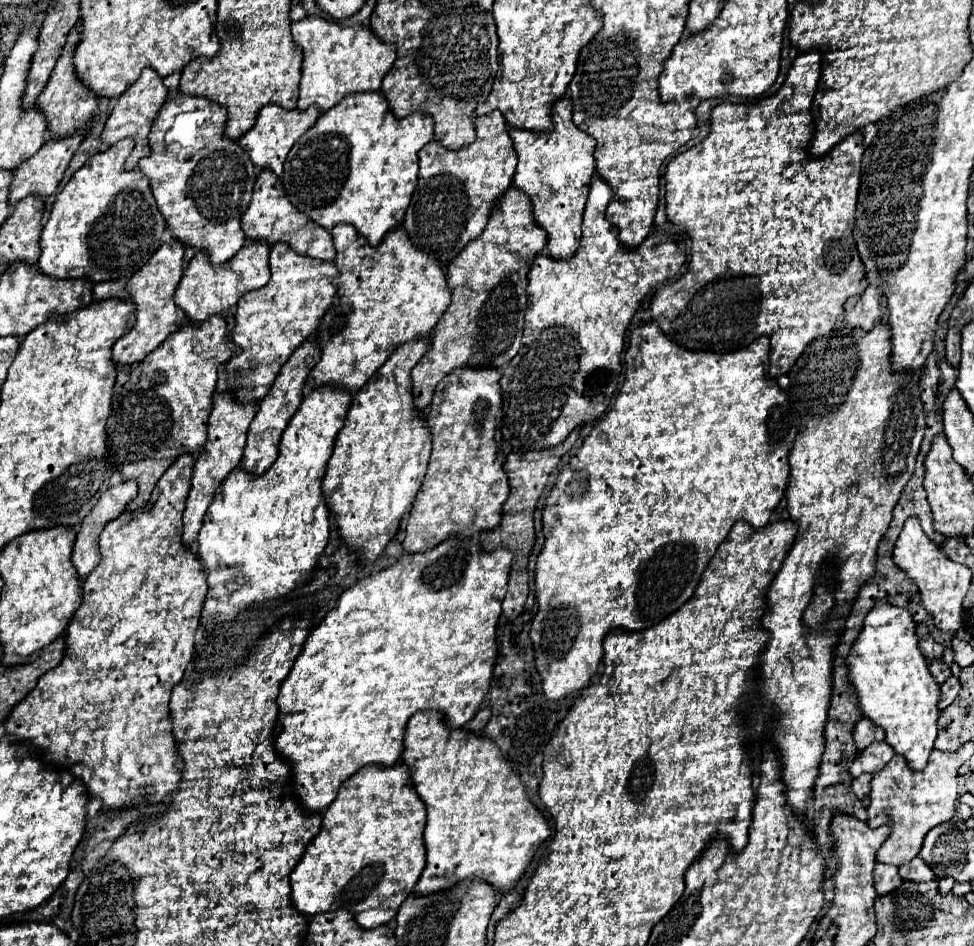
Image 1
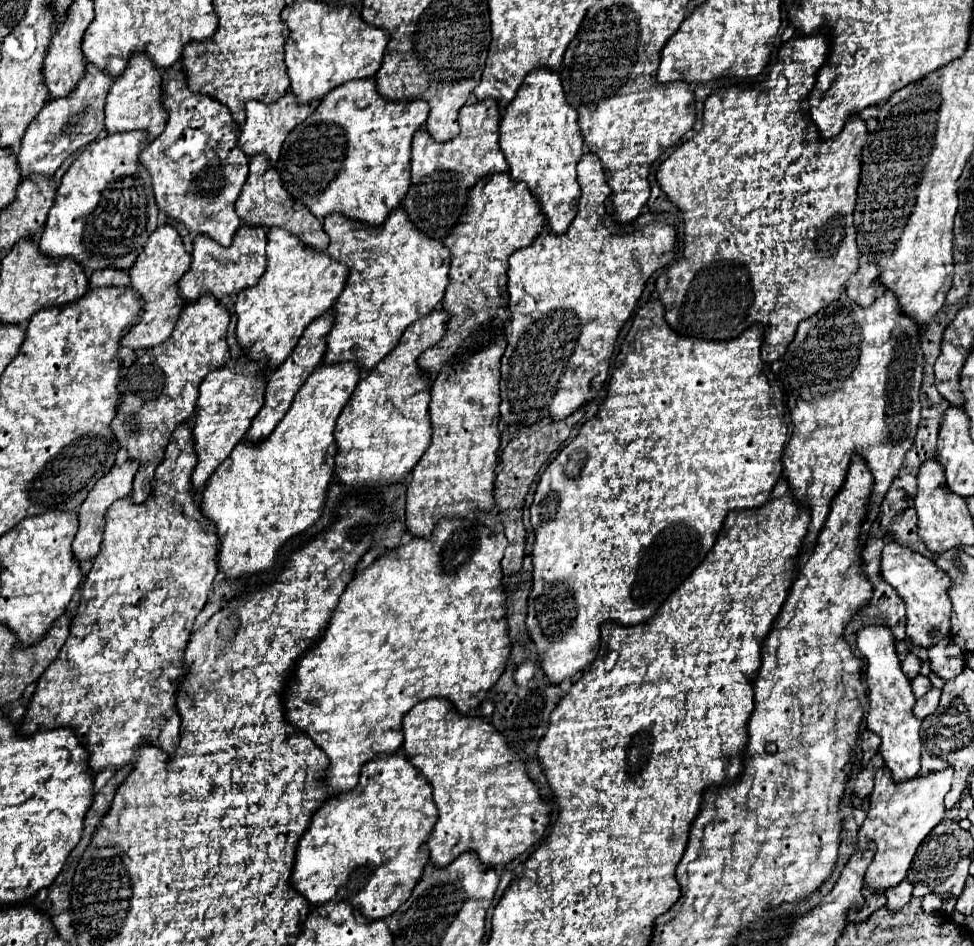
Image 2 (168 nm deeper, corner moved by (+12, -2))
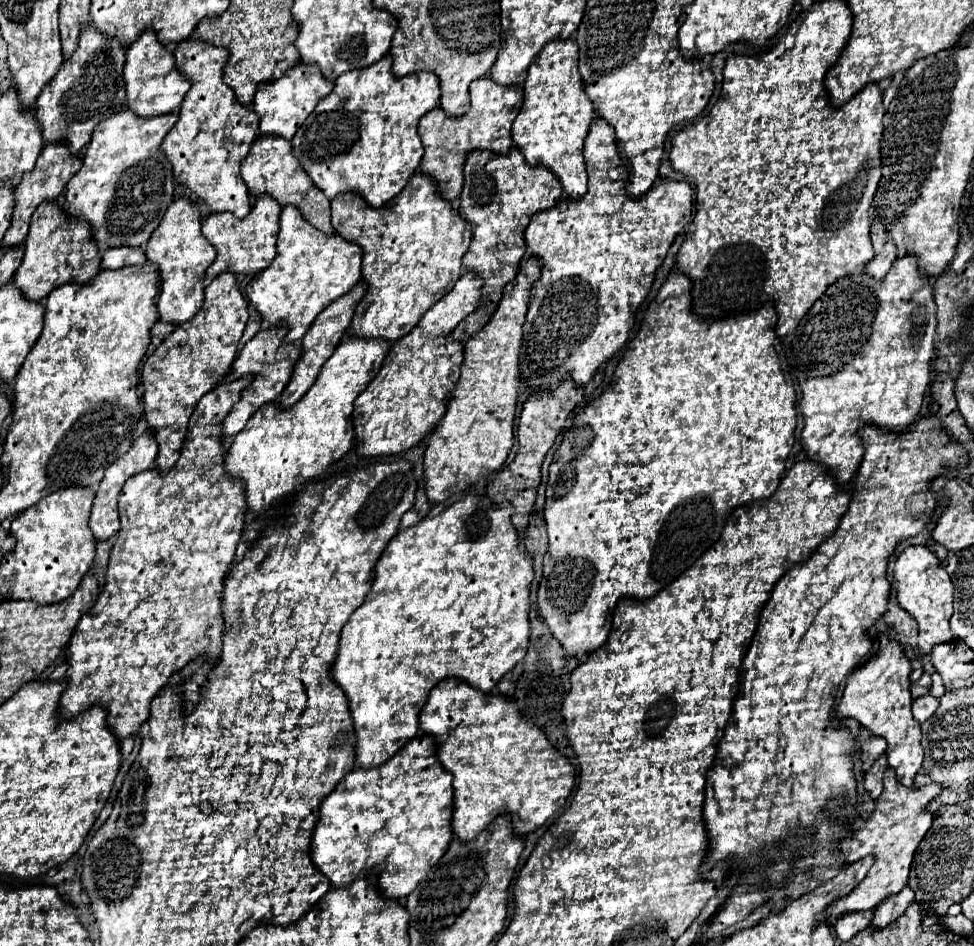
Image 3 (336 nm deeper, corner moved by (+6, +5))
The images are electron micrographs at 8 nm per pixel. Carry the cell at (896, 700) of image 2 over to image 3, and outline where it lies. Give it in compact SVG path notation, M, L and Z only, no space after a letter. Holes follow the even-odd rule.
M881 637L881 649L879 653L853 671L847 679L847 687L843 693L843 699L837 707L835 717L837 719L855 719L861 727L869 729L873 735L883 737L887 741L887 763L891 769L895 769L897 779L901 785L911 787L915 781L917 771L923 763L923 747L921 747L921 727L911 715L911 663L909 659L903 659L903 649L897 641L889 641Z

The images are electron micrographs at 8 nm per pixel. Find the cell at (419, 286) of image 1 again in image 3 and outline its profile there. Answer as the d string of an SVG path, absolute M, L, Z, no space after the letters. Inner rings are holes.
M415 173L405 189L379 209L369 207L359 193L341 193L331 201L335 231L363 249L363 279L369 285L349 333L401 339L461 277L461 259L471 243L471 225L437 191L431 177Z

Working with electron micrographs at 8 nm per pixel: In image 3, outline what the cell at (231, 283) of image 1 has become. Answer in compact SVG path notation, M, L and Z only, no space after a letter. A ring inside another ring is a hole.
M269 193L257 197L251 213L243 219L237 219L235 215L229 215L229 213L211 213L203 223L203 235L217 249L217 259L207 269L207 279L213 279L223 271L233 271L237 275L241 273L255 275L265 267L269 267L271 259L275 257L275 243L279 235L279 215L281 215L281 205L275 203L275 199Z

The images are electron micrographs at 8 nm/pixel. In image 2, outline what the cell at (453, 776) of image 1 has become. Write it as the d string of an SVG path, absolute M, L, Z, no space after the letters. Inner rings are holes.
M443 700L419 702L403 716L403 756L427 778L433 788L433 802L437 806L437 822L429 834L429 860L437 868L449 866L463 852L473 852L485 868L509 864L513 858L535 846L549 824L549 806L543 804L537 786L525 772L523 762L507 748L505 738L483 718L461 716Z

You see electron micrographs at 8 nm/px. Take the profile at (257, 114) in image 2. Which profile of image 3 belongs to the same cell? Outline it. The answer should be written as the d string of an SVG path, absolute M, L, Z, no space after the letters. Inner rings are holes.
M297 63L293 65L283 77L271 81L271 83L261 83L257 87L255 99L253 99L253 109L259 115L259 133L263 135L281 135L283 139L291 139L297 129L303 125L303 121L313 113L315 105L333 91L335 83L325 79L321 75L319 67Z

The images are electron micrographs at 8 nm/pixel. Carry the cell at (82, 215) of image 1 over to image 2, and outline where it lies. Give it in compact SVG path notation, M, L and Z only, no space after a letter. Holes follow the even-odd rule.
M121 132L121 134L111 134L111 136L105 136L101 140L95 140L91 144L87 144L85 152L71 164L71 168L65 172L59 188L57 188L57 194L55 194L55 202L47 214L47 222L45 222L45 228L43 228L43 234L39 238L39 250L43 256L47 258L73 258L75 262L79 262L79 266L85 270L85 272L95 272L95 270L103 270L103 268L117 268L117 270L129 270L135 262L135 258L141 254L147 238L153 234L153 230L157 228L157 214L159 214L159 208L155 206L155 198L151 194L151 178L147 176L147 170L139 164L139 152L145 148L145 134L141 132Z

